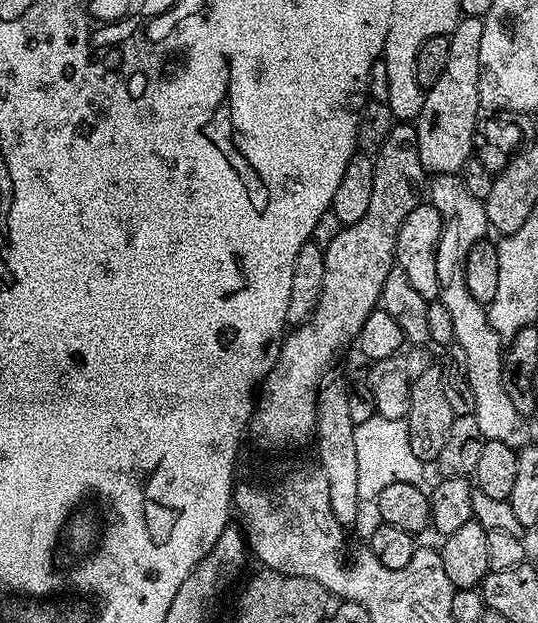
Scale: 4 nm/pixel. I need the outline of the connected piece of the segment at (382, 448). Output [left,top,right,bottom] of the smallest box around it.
[354,415,425,499]

